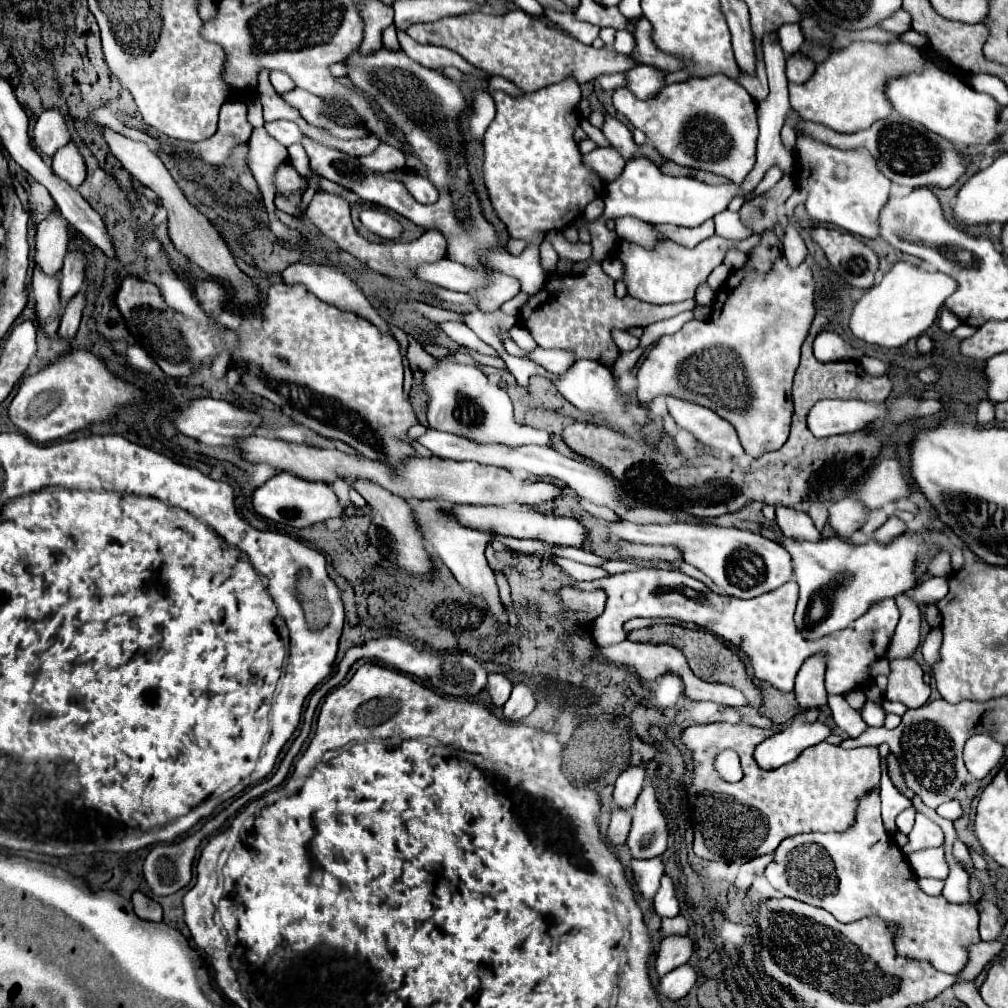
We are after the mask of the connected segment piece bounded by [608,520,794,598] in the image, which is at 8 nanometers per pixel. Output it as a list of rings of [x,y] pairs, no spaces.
[[[616,522],[608,524],[614,538],[638,542],[638,544],[662,544],[674,546],[682,552],[682,558],[702,570],[712,582],[728,596],[736,598],[756,598],[760,594],[772,592],[792,580],[792,558],[788,550],[780,544],[762,538],[760,534],[738,530],[738,528],[720,528],[720,526],[694,526],[688,522],[670,524],[670,526],[642,526],[634,522]]]

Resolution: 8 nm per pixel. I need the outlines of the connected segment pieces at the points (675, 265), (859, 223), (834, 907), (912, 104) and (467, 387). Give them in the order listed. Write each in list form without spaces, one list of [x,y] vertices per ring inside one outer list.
[[[752,234],[750,238],[746,238],[742,242],[732,242],[732,240],[724,240],[720,236],[712,236],[704,242],[700,242],[696,248],[686,248],[674,240],[662,238],[654,244],[654,248],[646,250],[640,244],[620,240],[616,246],[616,258],[624,264],[622,282],[626,284],[630,296],[650,302],[650,304],[672,304],[672,302],[682,302],[682,300],[694,298],[698,284],[706,282],[708,274],[716,266],[722,264],[728,248],[740,248],[742,252],[748,254],[752,248],[758,246],[758,242],[760,242],[760,234]]]
[[[802,130],[796,132],[796,170],[794,182],[802,190],[808,192],[806,210],[814,222],[830,222],[840,226],[842,230],[864,236],[876,238],[878,236],[878,214],[880,208],[886,204],[890,194],[890,180],[878,170],[876,160],[870,156],[868,150],[840,150],[828,146],[824,142],[806,136]]]
[[[878,790],[860,798],[856,820],[846,832],[810,832],[786,838],[764,874],[774,890],[824,908],[840,922],[866,916],[882,918],[896,932],[894,948],[900,956],[926,960],[938,972],[960,974],[968,964],[968,946],[980,942],[976,906],[950,904],[944,896],[928,896],[920,890],[908,858],[884,828]]]
[[[936,66],[926,70],[926,74],[910,74],[906,78],[890,80],[886,84],[886,96],[896,114],[926,126],[944,138],[952,138],[956,146],[984,146],[994,144],[1000,138],[1000,104],[992,96],[972,90],[954,74]]]
[[[454,362],[438,366],[424,374],[424,392],[430,396],[428,422],[430,428],[434,430],[460,434],[480,444],[506,444],[506,446],[538,444],[552,448],[548,432],[516,424],[512,414],[512,402],[506,390],[502,390],[496,384],[490,384],[484,372],[480,372],[480,368],[476,366]]]

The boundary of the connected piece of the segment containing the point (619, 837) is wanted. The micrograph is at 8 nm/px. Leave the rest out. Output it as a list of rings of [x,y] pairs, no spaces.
[[[614,808],[610,828],[608,828],[608,838],[614,844],[624,844],[626,838],[628,838],[630,826],[632,826],[632,814],[624,808]]]

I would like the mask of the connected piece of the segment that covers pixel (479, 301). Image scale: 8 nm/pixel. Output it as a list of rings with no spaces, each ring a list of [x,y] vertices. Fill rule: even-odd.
[[[486,268],[490,274],[490,286],[486,290],[478,290],[476,294],[476,306],[482,312],[498,310],[506,300],[514,298],[520,292],[520,282],[512,276],[506,276],[502,272],[496,272],[492,268]]]

